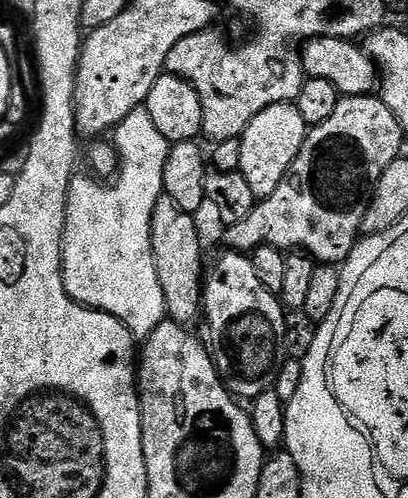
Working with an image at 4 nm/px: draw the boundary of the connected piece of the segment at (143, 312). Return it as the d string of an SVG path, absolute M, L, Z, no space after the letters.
M145 105L138 107L132 113L128 113L128 117L124 117L124 121L118 123L112 135L112 143L118 153L119 168L116 172L116 178L113 180L115 183L111 187L105 187L102 184L105 182L99 181L94 177L89 177L90 179L75 177L70 181L70 194L66 200L66 213L62 228L62 280L66 286L67 293L76 302L84 307L89 307L91 311L103 311L112 317L116 317L134 334L135 340L144 341L156 329L156 325L160 325L167 318L164 289L160 289L160 277L156 277L156 261L152 257L152 209L156 209L156 201L164 198L162 189L164 185L164 165L168 161L168 153L172 145L166 140L164 133L160 133L160 129L156 129L155 123L152 122L152 117L148 117L148 109Z

